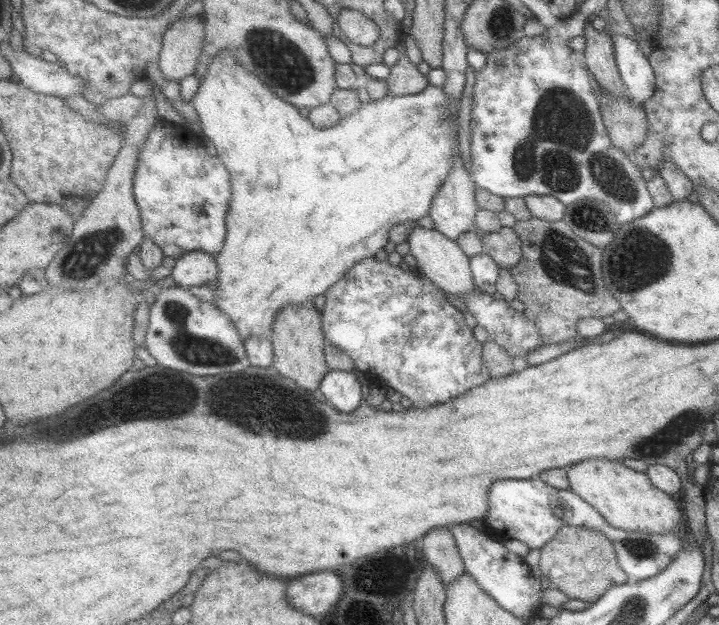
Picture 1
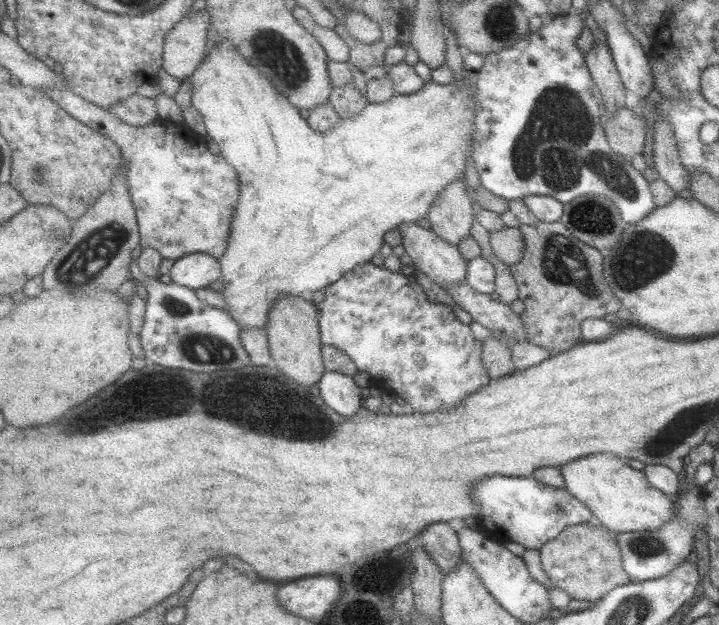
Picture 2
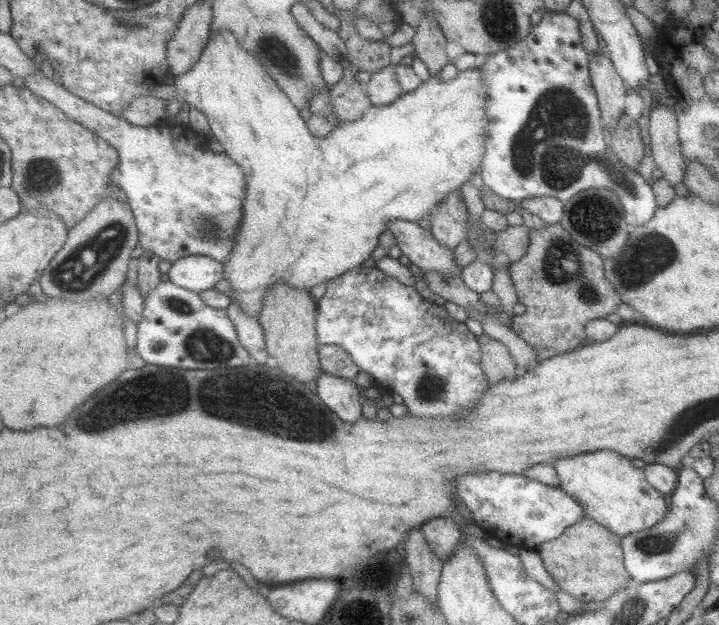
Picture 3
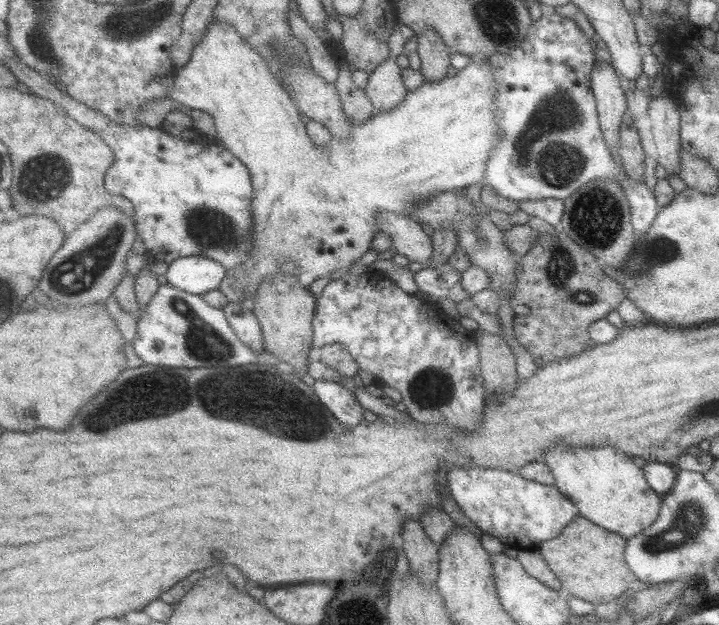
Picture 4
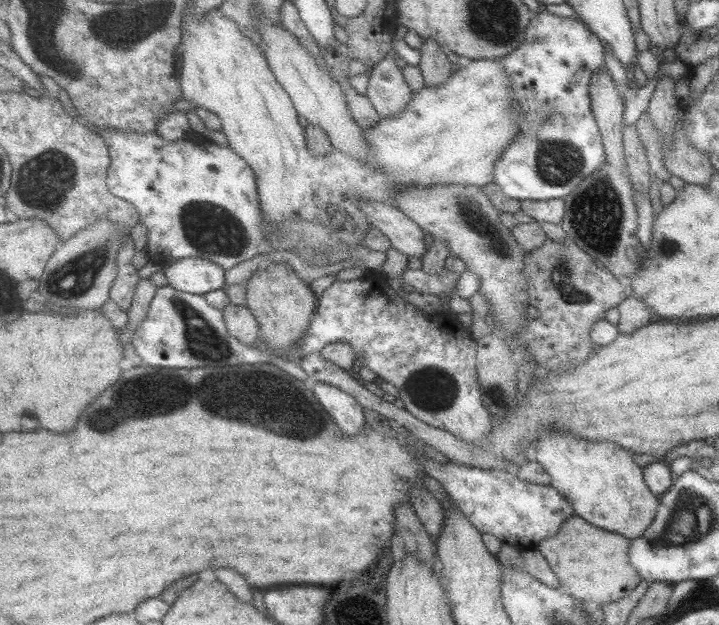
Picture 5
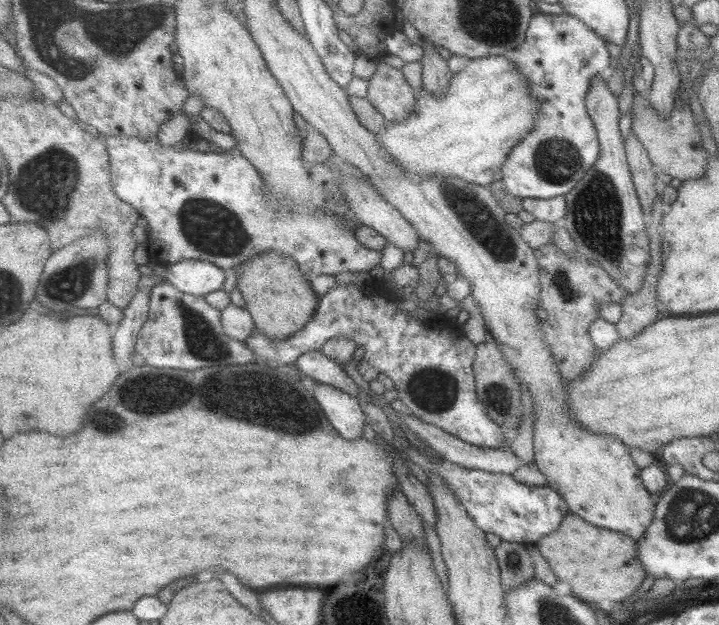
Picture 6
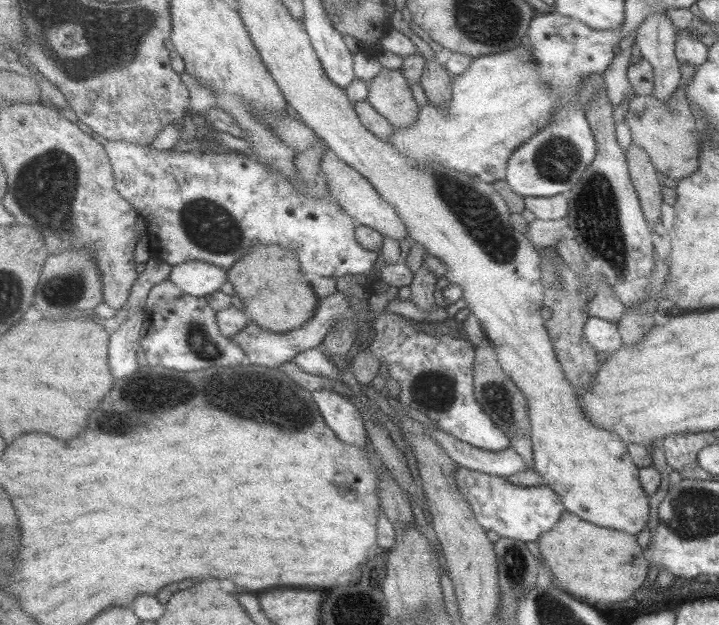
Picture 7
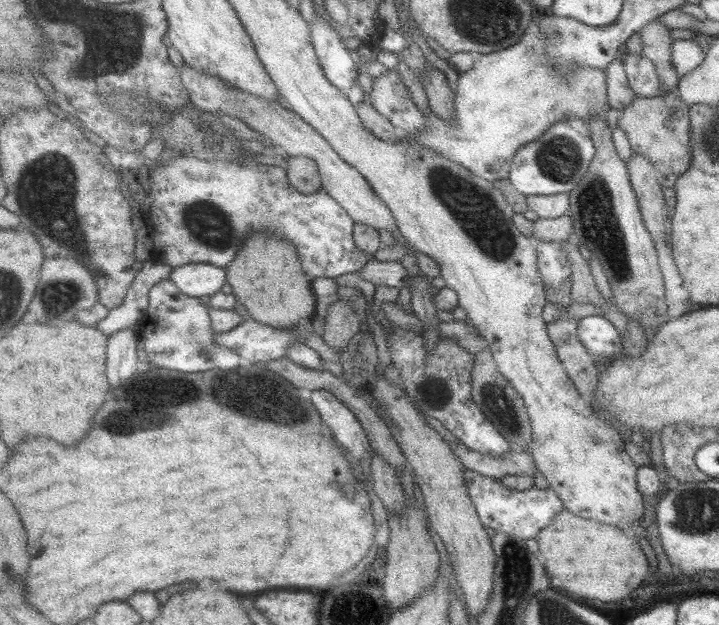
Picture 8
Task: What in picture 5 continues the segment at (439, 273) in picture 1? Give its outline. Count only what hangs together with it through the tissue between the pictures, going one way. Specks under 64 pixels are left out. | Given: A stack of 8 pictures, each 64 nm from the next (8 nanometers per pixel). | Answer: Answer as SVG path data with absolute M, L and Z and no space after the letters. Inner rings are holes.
M363 201L360 209L373 227L385 233L392 242L392 246L401 253L409 256L423 258L428 252L425 250L425 231L404 211L389 203L377 201Z

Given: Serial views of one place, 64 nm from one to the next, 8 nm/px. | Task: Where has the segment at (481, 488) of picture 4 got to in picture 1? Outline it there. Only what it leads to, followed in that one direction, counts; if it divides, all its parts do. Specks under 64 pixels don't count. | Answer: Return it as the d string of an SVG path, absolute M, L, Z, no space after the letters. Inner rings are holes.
M500 478L493 481L488 490L489 510L487 516L482 518L485 526L489 527L491 534L499 540L519 540L529 549L540 550L545 543L555 537L563 527L575 526L601 532L605 539L611 542L618 566L627 576L626 583L639 583L641 580L653 577L665 570L677 555L685 549L685 540L679 532L669 534L645 534L643 532L629 532L611 529L605 519L581 500L577 494L567 489L556 489L545 484L539 478L508 479Z

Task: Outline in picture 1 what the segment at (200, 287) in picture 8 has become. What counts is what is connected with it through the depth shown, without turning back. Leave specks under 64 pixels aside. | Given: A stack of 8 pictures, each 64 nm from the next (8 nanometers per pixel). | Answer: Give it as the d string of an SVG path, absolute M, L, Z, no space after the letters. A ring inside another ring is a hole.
M195 250L175 260L171 276L182 287L205 286L211 280L218 280L220 266L216 255Z

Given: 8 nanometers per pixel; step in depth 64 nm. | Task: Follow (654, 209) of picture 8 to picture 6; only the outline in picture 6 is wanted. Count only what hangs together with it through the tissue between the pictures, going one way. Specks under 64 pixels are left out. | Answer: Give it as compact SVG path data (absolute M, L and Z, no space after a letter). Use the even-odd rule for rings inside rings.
M629 131L624 139L624 151L641 210L649 219L651 206L653 206L655 196L657 196L655 191L656 176L651 170L652 163L641 143L634 138L632 131Z

